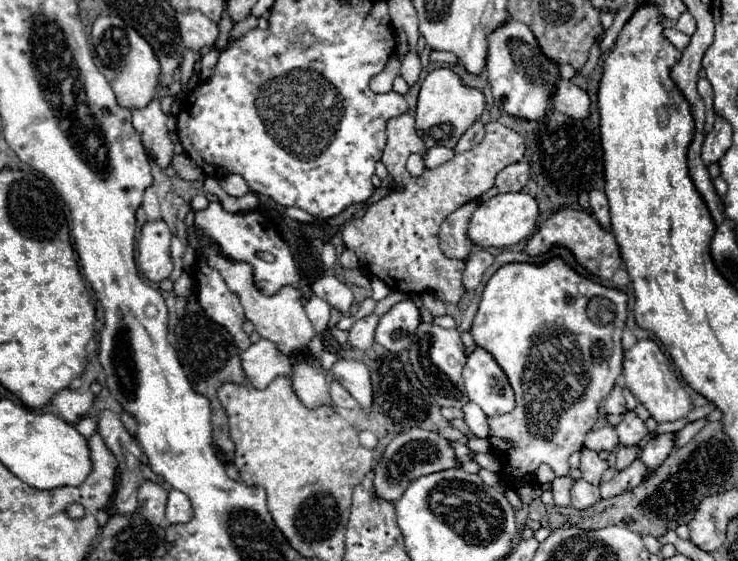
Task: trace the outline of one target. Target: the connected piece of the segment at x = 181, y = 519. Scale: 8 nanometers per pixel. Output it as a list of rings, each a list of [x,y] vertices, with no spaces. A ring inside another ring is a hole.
[[[171,490],[167,502],[167,520],[169,524],[187,524],[193,518],[193,506],[183,492]]]

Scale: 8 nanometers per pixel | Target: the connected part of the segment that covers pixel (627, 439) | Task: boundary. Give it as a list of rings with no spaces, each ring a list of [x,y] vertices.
[[[627,412],[615,430],[619,434],[619,444],[623,446],[635,446],[649,434],[645,422],[635,412]]]

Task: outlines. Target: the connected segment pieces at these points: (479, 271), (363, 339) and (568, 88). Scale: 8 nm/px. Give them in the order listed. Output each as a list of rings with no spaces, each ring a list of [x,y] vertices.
[[[475,250],[467,262],[465,262],[465,270],[463,270],[463,286],[473,292],[479,284],[481,278],[485,274],[485,270],[493,264],[493,256],[487,250]]]
[[[375,314],[355,322],[353,328],[347,332],[347,346],[357,348],[357,350],[369,350],[373,344],[377,324],[379,324],[379,318]]]
[[[557,80],[555,92],[549,98],[553,110],[567,114],[571,118],[585,118],[589,116],[589,96],[579,86],[571,84],[569,80]]]

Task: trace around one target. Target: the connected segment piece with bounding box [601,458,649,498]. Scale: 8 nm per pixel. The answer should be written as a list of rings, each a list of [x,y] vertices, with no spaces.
[[[637,458],[633,464],[629,464],[625,470],[621,470],[613,480],[601,484],[601,498],[617,496],[621,492],[627,492],[629,488],[635,488],[645,476],[647,476],[647,466],[643,464],[641,458]]]

